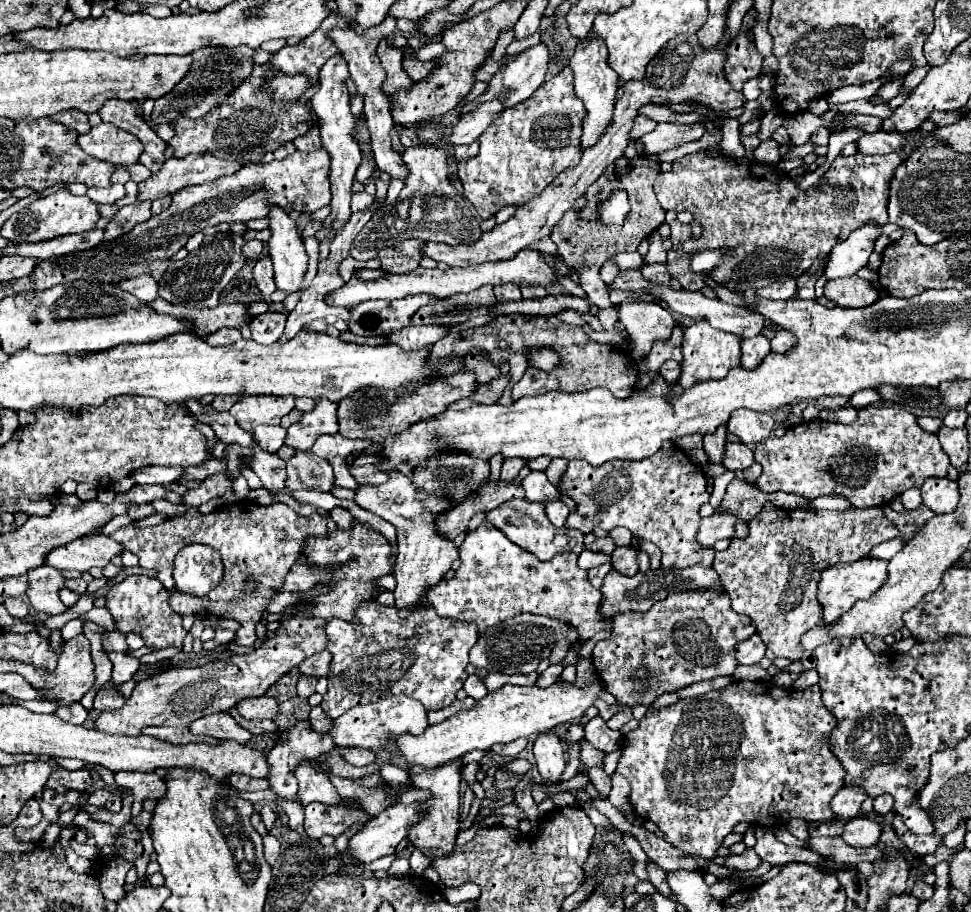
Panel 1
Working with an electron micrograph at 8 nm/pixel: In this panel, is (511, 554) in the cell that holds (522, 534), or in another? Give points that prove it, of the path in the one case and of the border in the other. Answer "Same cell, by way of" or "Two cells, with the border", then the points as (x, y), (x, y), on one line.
Two cells, with the border (485, 519), (496, 526), (498, 530), (501, 530), (514, 544), (534, 554), (538, 560), (544, 562), (552, 561), (554, 556), (563, 553), (578, 555)

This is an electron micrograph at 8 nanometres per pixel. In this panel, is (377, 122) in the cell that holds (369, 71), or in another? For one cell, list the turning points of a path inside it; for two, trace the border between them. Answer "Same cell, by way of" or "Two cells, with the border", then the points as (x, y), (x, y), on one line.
Same cell, by way of (384, 111)

